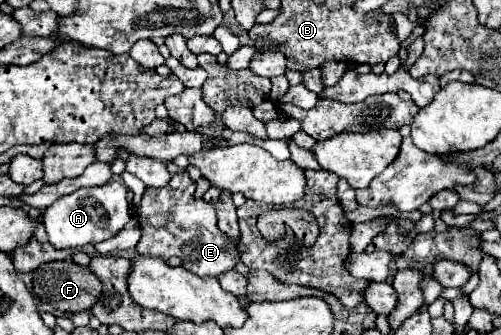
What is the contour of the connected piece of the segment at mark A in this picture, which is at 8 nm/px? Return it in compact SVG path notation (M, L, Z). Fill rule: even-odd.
M118 180L106 182L104 186L80 188L64 198L58 198L50 208L44 210L42 222L50 236L50 244L56 250L74 250L86 244L98 244L102 240L114 238L130 220L130 206L126 202L126 186Z

